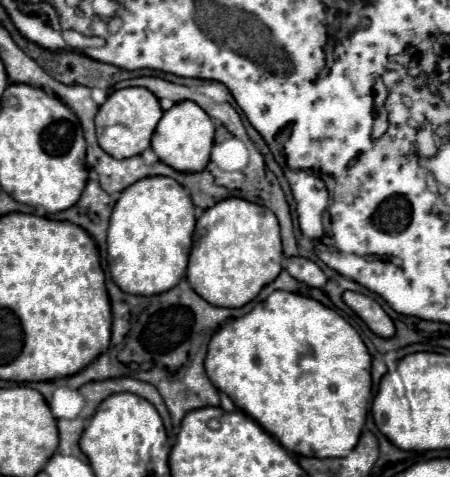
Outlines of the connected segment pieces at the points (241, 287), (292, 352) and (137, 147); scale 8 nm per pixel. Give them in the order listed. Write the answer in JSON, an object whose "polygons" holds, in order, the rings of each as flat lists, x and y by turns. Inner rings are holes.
{"polygons":[[[226,198,198,218,186,278,194,292,212,306,240,308,280,274,280,262,282,242,274,212,244,198]],[[276,290,246,316,218,328,210,340,204,366,212,384,226,392,236,408,252,416,294,454,342,458,348,456,362,434,372,392,370,354,360,334,342,316,312,298]],[[122,88,110,94,110,98,100,106,96,114,96,134,98,144,116,160,132,158,142,154,146,148,150,148,152,132,162,118,162,108,156,96,148,92,146,88]]]}

